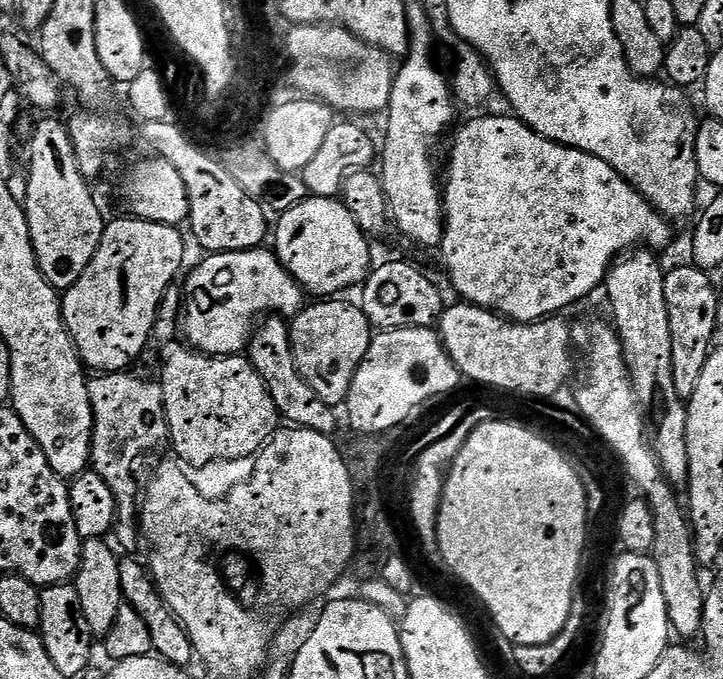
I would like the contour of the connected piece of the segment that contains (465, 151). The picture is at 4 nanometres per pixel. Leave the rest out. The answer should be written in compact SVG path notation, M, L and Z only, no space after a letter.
M515 115L480 116L477 120L468 120L455 129L456 137L452 140L452 153L448 156L448 180L443 181L444 198L444 241L439 246L439 255L444 255L444 268L456 287L457 297L467 303L477 304L479 308L487 308L505 320L515 320L518 324L532 324L536 320L547 320L550 316L563 313L563 308L584 300L595 288L604 283L604 277L614 261L625 252L635 249L637 245L648 250L661 250L672 240L672 228L668 217L657 212L655 206L635 188L622 179L602 158L594 158L577 148L567 148L564 144L554 142L542 134L535 132L530 125L523 124Z

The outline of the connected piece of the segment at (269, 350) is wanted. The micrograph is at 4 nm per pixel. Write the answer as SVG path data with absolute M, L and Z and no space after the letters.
M279 314L265 315L253 331L246 355L254 370L258 370L262 382L266 382L266 390L270 390L270 398L274 398L277 410L289 425L309 428L323 436L332 436L335 433L337 409L331 404L322 402L322 398L318 398L318 394L310 390L306 378L298 374L298 366L294 362L290 324L285 317Z

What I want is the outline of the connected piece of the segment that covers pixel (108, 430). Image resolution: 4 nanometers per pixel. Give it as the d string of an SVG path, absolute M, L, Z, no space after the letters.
M135 371L106 372L96 374L89 379L88 393L90 394L90 406L94 414L94 426L92 427L92 458L91 471L97 472L110 486L110 490L116 496L118 519L114 529L115 543L124 548L132 548L138 540L138 488L136 492L136 467L140 464L140 452L152 452L160 443L169 439L168 419L164 413L164 395L159 383L155 379L143 380L135 376Z

